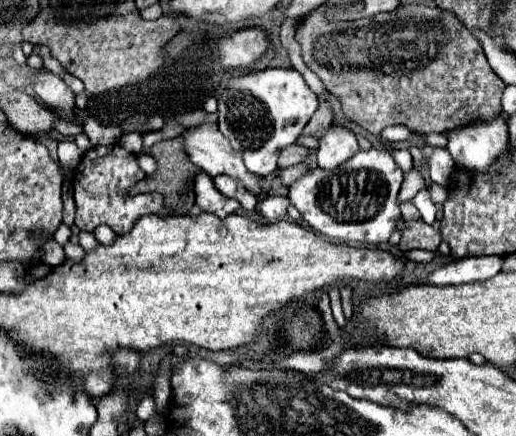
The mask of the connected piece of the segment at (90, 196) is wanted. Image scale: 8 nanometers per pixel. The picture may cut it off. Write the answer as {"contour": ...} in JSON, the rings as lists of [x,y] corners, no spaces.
{"contour":[[[119,144],[97,146],[87,150],[73,174],[73,198],[77,206],[75,224],[87,232],[93,232],[99,224],[107,224],[115,234],[127,234],[137,222],[137,218],[141,218],[143,214],[161,214],[163,212],[161,194],[157,192],[135,194],[135,196],[125,194],[127,188],[131,188],[143,178],[145,174],[137,164],[135,154],[127,152]]]}

